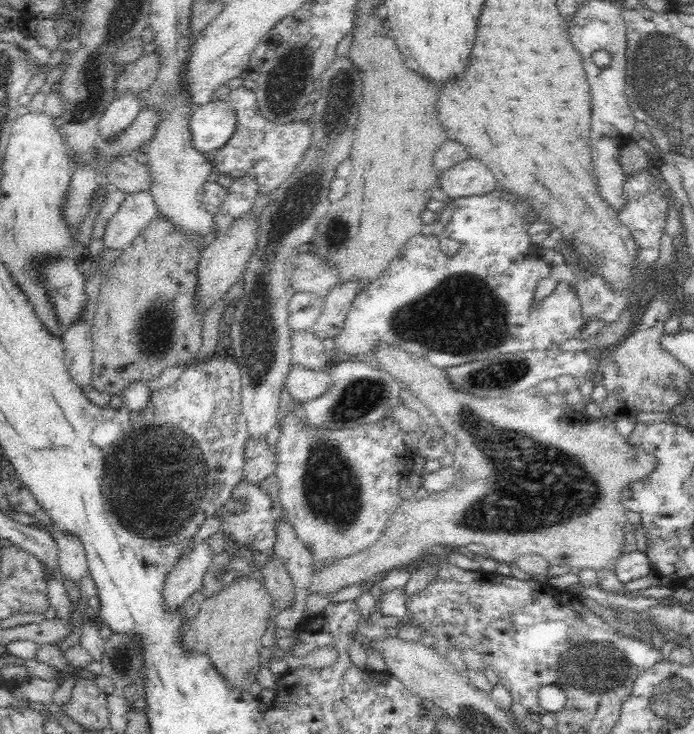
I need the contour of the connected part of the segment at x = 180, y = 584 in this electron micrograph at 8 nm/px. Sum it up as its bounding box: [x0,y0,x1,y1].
[163,541,214,608]

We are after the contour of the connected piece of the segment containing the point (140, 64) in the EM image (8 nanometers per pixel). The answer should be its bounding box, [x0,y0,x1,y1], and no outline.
[116,50,163,96]

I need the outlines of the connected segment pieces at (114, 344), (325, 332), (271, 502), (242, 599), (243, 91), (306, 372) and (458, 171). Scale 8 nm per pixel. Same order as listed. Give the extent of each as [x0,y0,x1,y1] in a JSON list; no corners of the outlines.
[[89,215,204,394],[312,278,360,340],[220,482,283,554],[182,574,273,690],[214,86,312,196],[285,364,332,402],[438,158,499,199]]

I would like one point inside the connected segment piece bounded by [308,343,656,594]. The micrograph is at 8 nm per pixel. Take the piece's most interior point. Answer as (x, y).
(535, 479)

